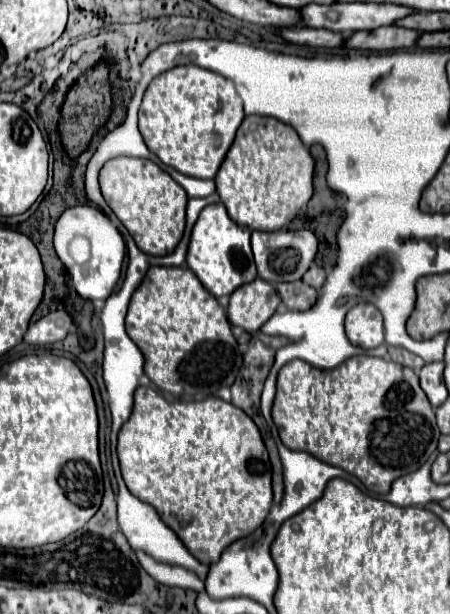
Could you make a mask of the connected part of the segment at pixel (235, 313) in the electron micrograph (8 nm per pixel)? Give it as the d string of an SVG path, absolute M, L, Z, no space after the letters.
M261 278L239 286L227 306L227 318L233 326L241 326L247 332L257 332L277 310L281 300L275 288Z

